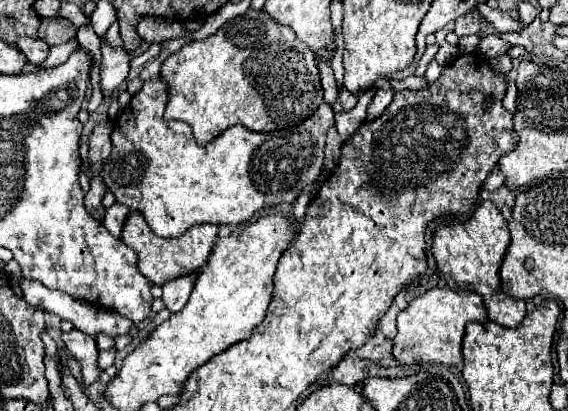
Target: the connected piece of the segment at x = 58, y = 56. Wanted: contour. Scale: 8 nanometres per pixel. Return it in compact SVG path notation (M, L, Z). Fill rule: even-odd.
M72 40L72 42L68 42L68 44L60 44L60 46L50 48L50 54L48 54L46 62L44 62L40 68L54 68L54 66L64 64L64 62L68 60L68 56L76 52L78 46L80 46L80 44L78 44L76 40Z

